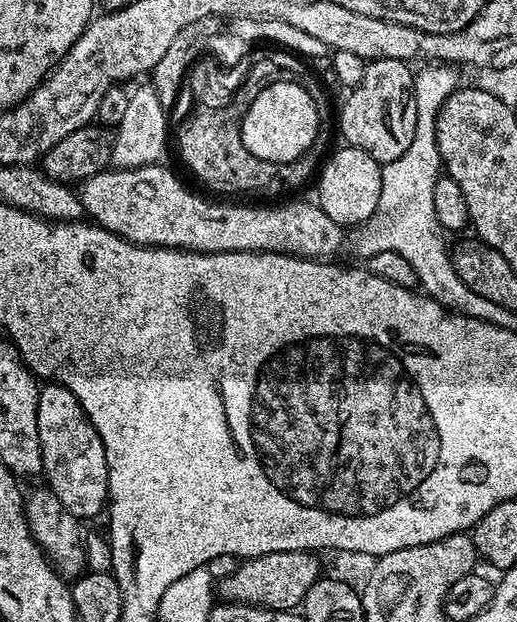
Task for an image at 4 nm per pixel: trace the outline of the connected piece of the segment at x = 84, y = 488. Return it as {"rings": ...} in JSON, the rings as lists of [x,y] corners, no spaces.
{"rings":[[[46,382],[39,387],[36,426],[40,430],[42,471],[44,480],[69,514],[85,522],[103,515],[108,494],[108,466],[104,458],[104,442],[84,414],[80,402],[62,384]]]}

